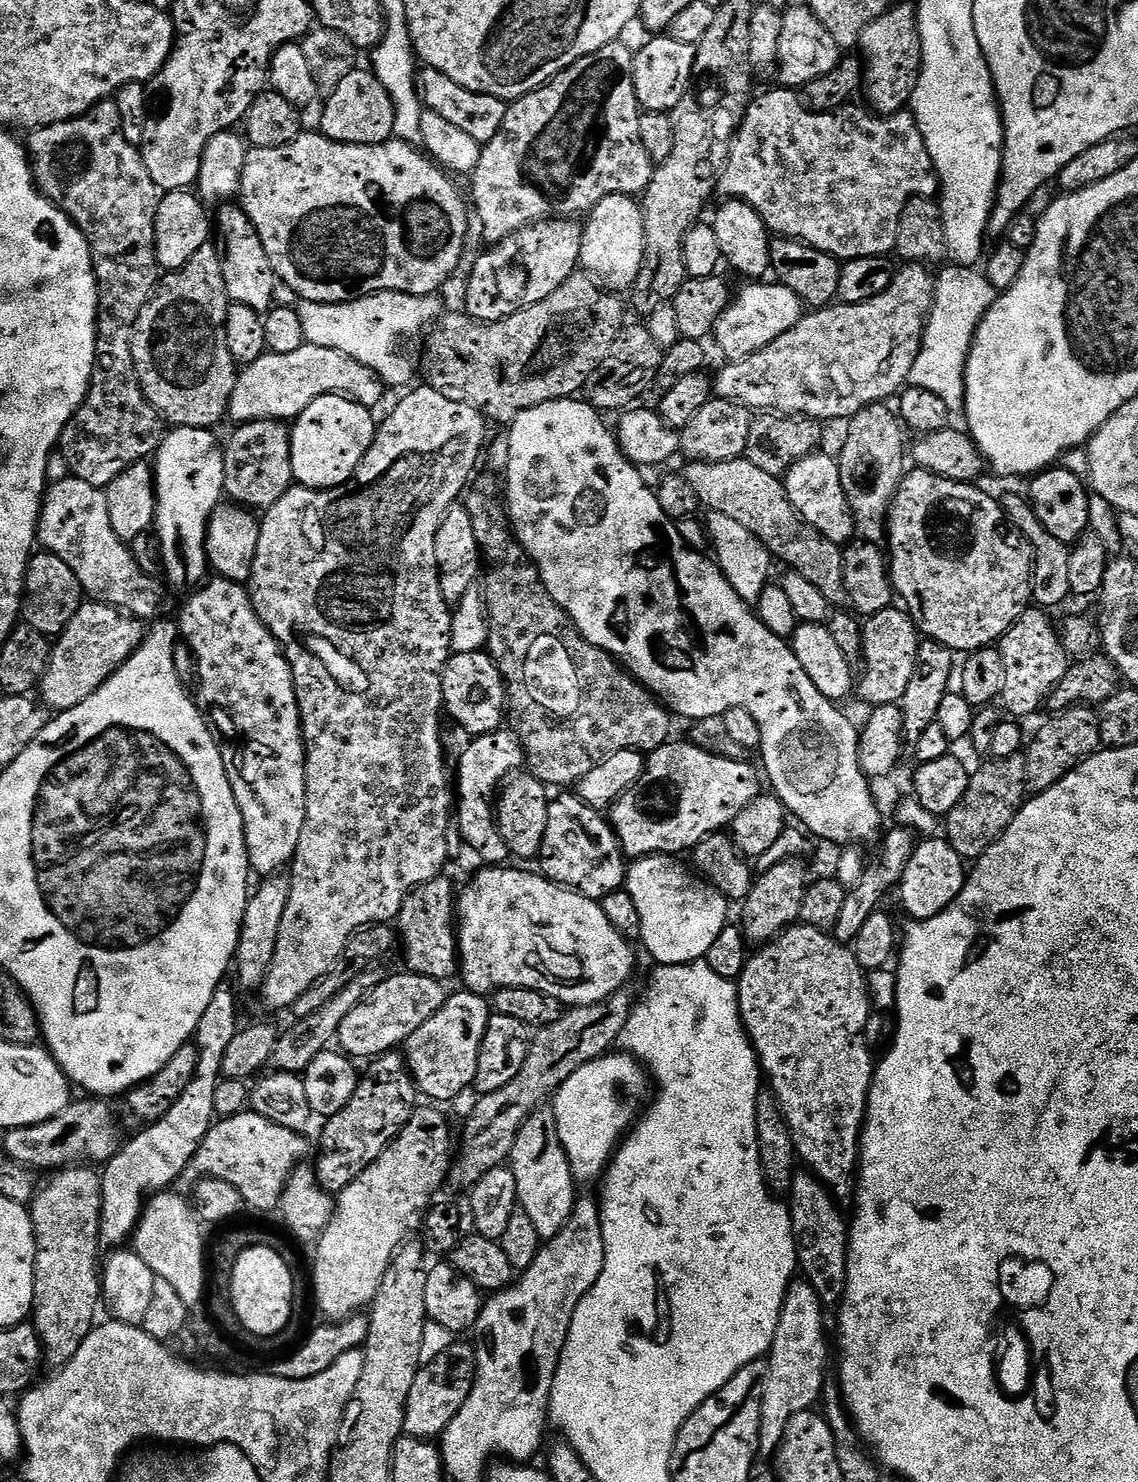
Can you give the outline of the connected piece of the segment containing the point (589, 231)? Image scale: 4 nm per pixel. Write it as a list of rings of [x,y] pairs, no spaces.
[[[607,196],[605,200],[603,200],[602,202],[598,202],[598,206],[596,208],[587,213],[586,221],[587,220],[588,224],[585,223],[583,225],[584,237],[582,238],[582,250],[580,251],[579,267],[586,270],[587,275],[595,278],[601,285],[603,285],[603,287],[617,294],[623,293],[623,288],[626,288],[626,290],[631,289],[636,279],[638,278],[639,271],[642,270],[643,264],[644,239],[646,238],[646,233],[643,230],[643,214],[641,212],[641,205],[637,203],[637,201],[633,199],[633,197],[630,196]]]

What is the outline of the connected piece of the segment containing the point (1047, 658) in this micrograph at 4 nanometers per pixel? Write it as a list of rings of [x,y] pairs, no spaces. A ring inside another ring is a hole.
[[[1029,606],[998,642],[1002,666],[1006,670],[1000,700],[1003,711],[1009,717],[1032,716],[1040,707],[1043,709],[1058,682],[1062,682],[1062,678],[1068,673],[1070,657],[1060,640],[1057,625],[1052,625],[1052,620],[1048,616],[1051,615],[1045,609]]]

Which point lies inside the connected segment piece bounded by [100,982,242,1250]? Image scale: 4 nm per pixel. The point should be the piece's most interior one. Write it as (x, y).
(154, 1160)

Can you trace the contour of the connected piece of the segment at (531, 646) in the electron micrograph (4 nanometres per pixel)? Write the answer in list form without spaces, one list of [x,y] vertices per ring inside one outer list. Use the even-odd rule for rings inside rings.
[[[479,476],[471,481],[462,507],[470,514],[470,522],[474,522],[474,538],[478,538],[478,546],[486,561],[486,651],[508,686],[512,707],[510,720],[516,723],[514,731],[524,745],[526,764],[531,775],[546,786],[575,786],[582,778],[586,778],[586,774],[590,774],[590,770],[594,770],[594,766],[606,762],[606,758],[610,758],[610,754],[618,754],[618,750],[651,750],[669,743],[668,731],[672,728],[668,721],[669,709],[613,657],[582,638],[568,613],[558,606],[558,602],[554,602],[554,598],[550,598],[546,586],[540,581],[539,570],[516,540],[502,499],[501,481],[499,484],[492,476]]]

